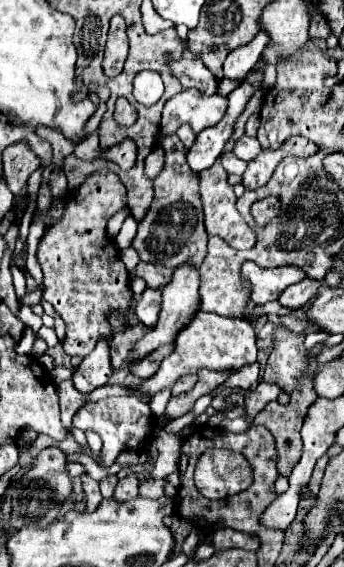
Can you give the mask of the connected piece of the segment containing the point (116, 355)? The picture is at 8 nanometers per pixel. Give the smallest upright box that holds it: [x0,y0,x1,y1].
[109,324,149,370]

